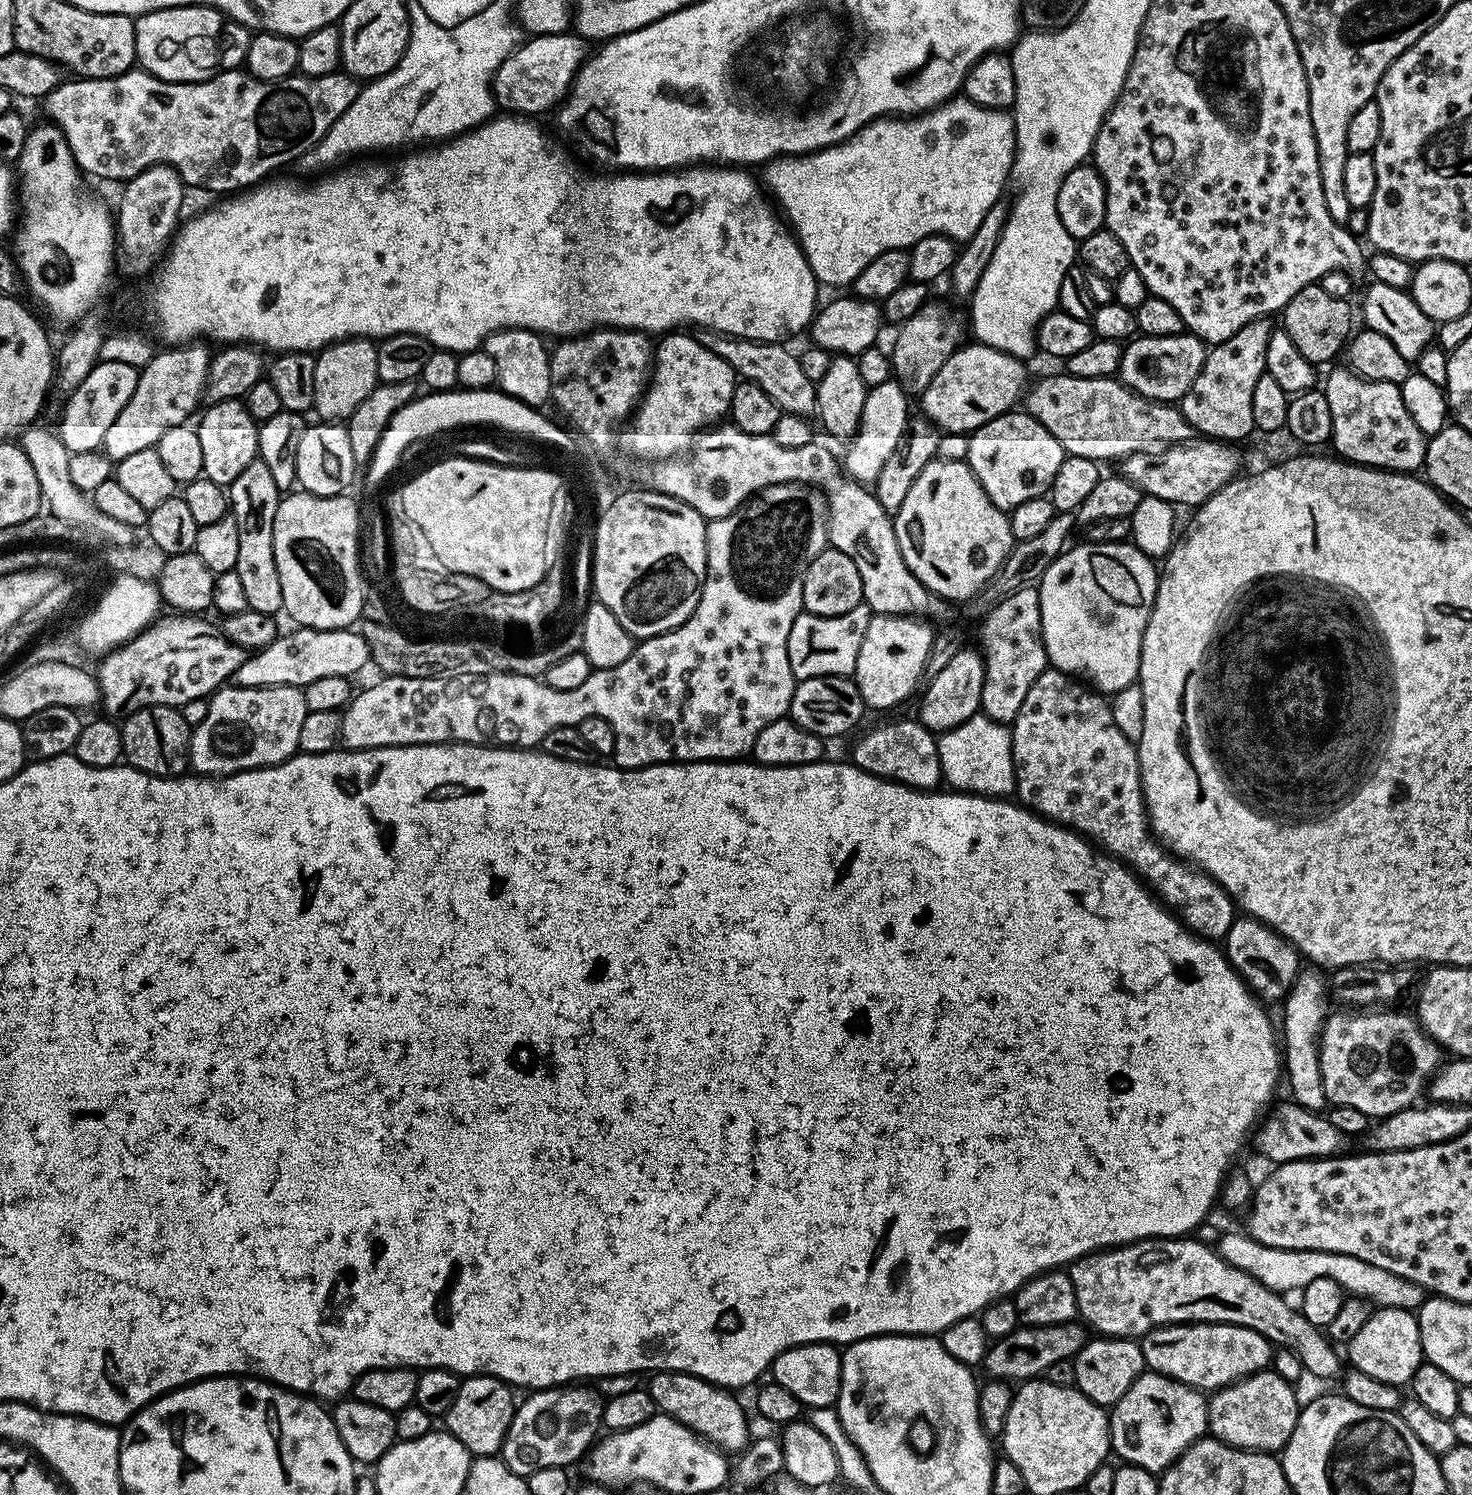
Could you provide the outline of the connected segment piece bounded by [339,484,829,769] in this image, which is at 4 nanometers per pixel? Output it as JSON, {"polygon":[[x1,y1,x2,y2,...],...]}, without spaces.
{"polygon":[[772,484,757,492,751,500,741,504,736,511,726,518,707,521,708,525,708,573,704,579,704,589,700,591,698,606,690,614,684,624,671,628,660,636,641,639,626,658,626,662,618,662,613,668,593,670,590,678,578,686,578,690,554,690,544,683,543,679,534,676,515,676,513,672,488,672,487,674,469,674,467,676,431,676,430,678,406,678,405,676,384,676,377,684,355,693,350,703,340,712,339,743,348,750,370,750,371,748,389,748,390,746,410,746,411,744,483,744,485,746,503,746,505,748,535,749,550,734,550,730,562,726,581,724,586,718,597,716,606,718,616,735,616,751,614,764,617,768,645,768,651,764,671,764,676,762,695,762,697,760,722,760,736,762,747,757,754,746,754,738,762,734,762,730,775,720,783,720,789,715,791,699,794,698,796,675,790,670,790,654,788,639,790,626,794,626,794,618,804,611,802,586,806,578,806,570,818,554,829,547,828,543,828,501,819,488,810,484]]}

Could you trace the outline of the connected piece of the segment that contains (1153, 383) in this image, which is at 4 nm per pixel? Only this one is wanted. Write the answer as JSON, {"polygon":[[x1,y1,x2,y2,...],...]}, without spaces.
{"polygon":[[1181,334,1179,336,1141,336,1123,345,1124,354,1120,359,1119,379,1139,396,1147,400,1179,402,1190,390,1194,378,1204,365,1205,341,1199,336]]}

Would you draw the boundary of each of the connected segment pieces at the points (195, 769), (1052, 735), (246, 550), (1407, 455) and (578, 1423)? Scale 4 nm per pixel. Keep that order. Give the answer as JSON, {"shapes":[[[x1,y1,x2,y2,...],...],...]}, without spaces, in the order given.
{"shapes":[[[224,686,208,700,206,718,192,728,192,745,188,747,188,758,193,773,202,776,229,776,251,768,268,768,289,760,298,752,298,733,308,713,303,691,290,686,277,688,238,688]],[[1046,670,1036,679,1034,686,1030,686,1030,694,1026,694,1026,698,1022,702,1022,710,1018,710,1018,714,1015,720,1012,721,1010,727,1012,729,1014,774,1016,775,1015,795,1018,797,1019,803,1023,804,1025,808,1032,809,1037,816,1042,816,1044,819,1052,821,1053,824,1062,824,1064,827,1071,828,1072,831,1080,833,1081,836,1091,840,1093,844,1103,849,1107,855,1116,857,1122,864,1127,864,1151,888,1152,895,1173,916,1177,916,1188,928,1189,932,1195,932,1197,936,1202,937,1204,940,1211,940,1213,942,1223,941,1224,936,1230,930,1233,920,1238,915,1237,905,1232,903,1232,897,1228,896,1221,884,1213,880,1207,872,1203,872,1195,864,1190,864,1178,856,1173,856,1153,836,1148,822,1148,811,1144,808,1144,791,1142,790,1142,782,1140,781,1140,763,1138,762,1138,754,1136,753,1137,745,1133,741,1128,740,1126,734,1122,734,1122,730,1118,730,1117,724,1114,723,1111,703,1101,693,1093,690,1091,687,1085,686,1079,679,1069,676,1068,673]],[[258,458,234,478,232,484,227,485,228,502,230,514,234,522,238,522,238,562,234,571,242,581,242,587,246,589,246,602,249,609,254,612,261,612,267,616,279,613,283,609,282,602,282,582,278,582,278,566,274,562,274,514,278,510,282,499,282,493,278,486,274,486,274,478,270,475,270,469,266,467,266,462]],[[1333,367,1328,381,1323,381,1322,390,1326,394,1326,402,1330,402,1330,418,1334,418,1331,447,1336,447,1335,455,1354,464,1363,464,1365,468,1379,468,1389,472,1416,474,1424,467,1428,440,1414,418,1410,418,1410,410,1406,410,1406,402,1402,402,1399,384,1367,380,1356,375,1347,367]],[[573,1382,558,1388,537,1388,529,1391,525,1400,521,1399,516,1406,516,1413,510,1422,510,1430,506,1430,504,1445,499,1455,505,1466,514,1474,528,1477,534,1470,546,1470,546,1466,568,1468,575,1460,583,1461,587,1457,604,1419,605,1397,595,1387,584,1382]]]}

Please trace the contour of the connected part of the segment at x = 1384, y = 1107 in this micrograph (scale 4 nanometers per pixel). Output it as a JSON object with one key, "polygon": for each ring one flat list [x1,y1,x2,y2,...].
{"polygon":[[1380,1006,1375,1010,1340,1010,1344,1012,1333,1011,1325,1020,1320,1032,1320,1069,1329,1105,1354,1106,1354,1110,1362,1110,1362,1114,1370,1118,1383,1118,1413,1107,1419,1101,1416,1099,1425,1095,1437,1068,1441,1067,1442,1049,1424,1031,1415,1015,1407,1016,1396,1010,1392,1006]]}

